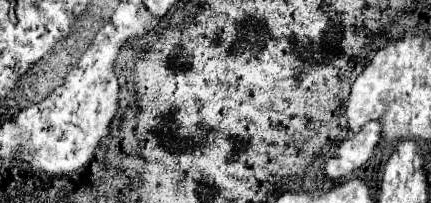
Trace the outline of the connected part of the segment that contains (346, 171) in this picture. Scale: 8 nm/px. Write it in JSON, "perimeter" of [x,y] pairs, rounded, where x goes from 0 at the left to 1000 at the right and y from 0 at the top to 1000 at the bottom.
{"perimeter":[[[852,601],[828,660],[800,680],[787,709],[782,759],[754,808],[754,857],[773,887],[810,867],[819,837],[828,837],[861,778],[879,690],[884,690],[884,601]]]}

